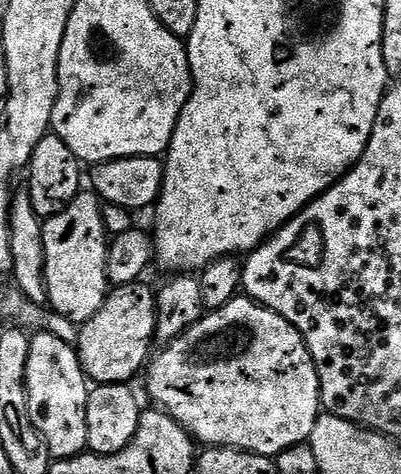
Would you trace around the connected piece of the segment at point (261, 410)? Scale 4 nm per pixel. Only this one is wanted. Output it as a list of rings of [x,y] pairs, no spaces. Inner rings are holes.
[[[240,294],[218,310],[205,311],[197,324],[177,340],[167,341],[165,348],[168,349],[157,360],[155,357],[147,365],[148,396],[157,409],[175,418],[193,441],[275,458],[279,452],[305,443],[311,437],[322,415],[318,374],[302,334],[278,313]]]

